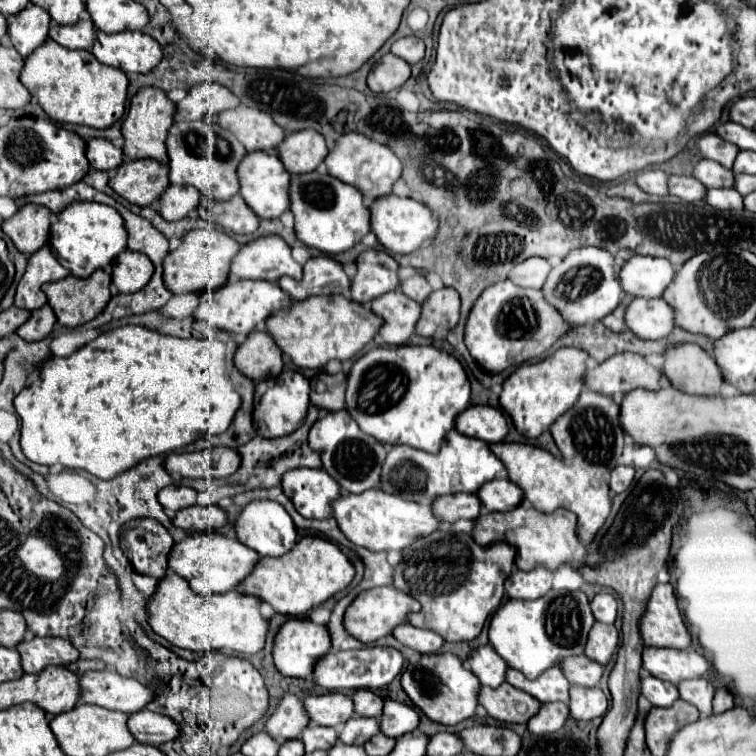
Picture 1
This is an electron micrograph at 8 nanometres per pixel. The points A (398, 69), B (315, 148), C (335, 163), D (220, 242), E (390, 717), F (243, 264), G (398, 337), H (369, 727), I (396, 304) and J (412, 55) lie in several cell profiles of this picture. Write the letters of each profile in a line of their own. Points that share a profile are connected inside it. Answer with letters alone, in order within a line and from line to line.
A
B
C
D
E
F
G I
H
J

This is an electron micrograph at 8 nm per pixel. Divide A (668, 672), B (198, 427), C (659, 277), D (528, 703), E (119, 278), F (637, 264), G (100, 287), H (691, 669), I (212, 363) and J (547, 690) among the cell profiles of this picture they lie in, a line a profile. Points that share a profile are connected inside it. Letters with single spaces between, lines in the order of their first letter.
A H
B I
C F
D
E
G
J

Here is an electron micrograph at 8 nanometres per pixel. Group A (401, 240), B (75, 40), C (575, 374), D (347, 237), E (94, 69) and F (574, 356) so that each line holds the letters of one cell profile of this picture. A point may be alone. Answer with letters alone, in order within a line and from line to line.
A
B
C F
D
E

